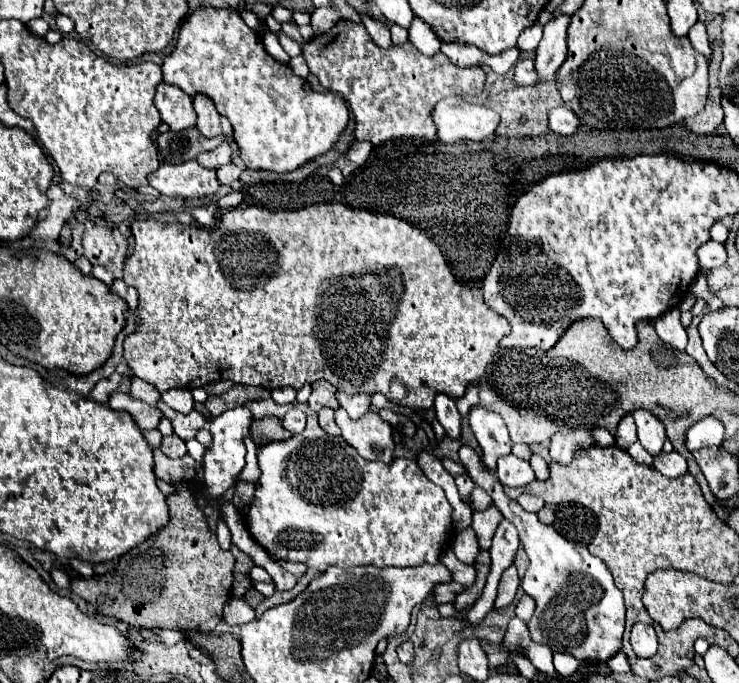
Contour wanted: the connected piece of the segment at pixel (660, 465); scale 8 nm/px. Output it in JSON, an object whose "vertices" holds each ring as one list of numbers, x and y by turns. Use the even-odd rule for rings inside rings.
{"vertices":[[662,451,662,455,654,457,652,467,658,469,666,477,678,477,678,475,684,475,684,471,688,471,686,469,686,459,682,455,678,455,676,451,672,451,672,453]]}

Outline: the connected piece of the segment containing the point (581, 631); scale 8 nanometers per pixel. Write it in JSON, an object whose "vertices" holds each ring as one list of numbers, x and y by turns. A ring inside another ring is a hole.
{"vertices":[[462,445,458,454,472,481,492,495,492,501,502,511,504,519,508,519,520,533,520,541,530,559,530,567,520,579,520,587,526,595,536,599,536,611,530,619,532,639,540,645,548,645,556,653,570,653,580,661,608,661,614,657,622,647,624,599,620,589,614,587,612,573,604,561,590,555,584,545,566,541,552,525,540,523,536,513,528,513,512,501,504,493,496,474,488,471,472,448]]}

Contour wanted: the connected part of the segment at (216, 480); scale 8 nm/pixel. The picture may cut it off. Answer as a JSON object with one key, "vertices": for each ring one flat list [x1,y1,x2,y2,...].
{"vertices":[[234,407,224,411,218,417,212,417,208,421,208,431,212,433,212,445,204,451,202,463,204,463,204,475,206,475,206,489,208,493,216,499,218,495,226,493,238,479,240,471,244,469,246,461,246,447,242,443,244,435,250,435,250,423,252,423,252,413,246,407]]}

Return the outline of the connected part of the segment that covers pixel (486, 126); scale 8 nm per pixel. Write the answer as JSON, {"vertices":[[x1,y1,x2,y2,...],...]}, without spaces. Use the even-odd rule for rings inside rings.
{"vertices":[[448,97,436,103,432,119,436,123,438,139,444,143,456,143,460,139,482,141,490,137,500,123,496,111,474,105,464,97]]}

